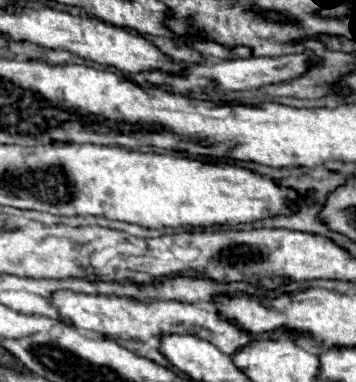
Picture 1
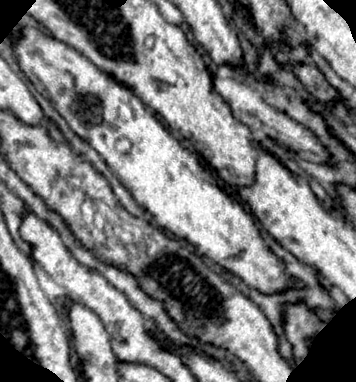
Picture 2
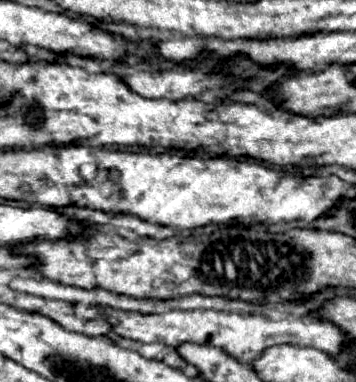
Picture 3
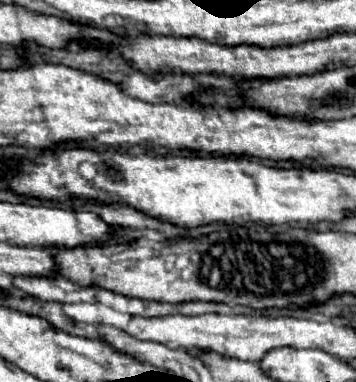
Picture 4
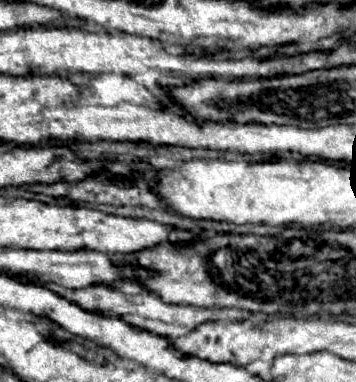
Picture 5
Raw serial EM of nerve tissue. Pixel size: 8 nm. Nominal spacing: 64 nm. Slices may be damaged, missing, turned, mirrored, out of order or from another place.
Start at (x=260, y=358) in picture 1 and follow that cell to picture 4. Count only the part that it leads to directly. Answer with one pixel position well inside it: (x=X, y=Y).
(x=316, y=372)

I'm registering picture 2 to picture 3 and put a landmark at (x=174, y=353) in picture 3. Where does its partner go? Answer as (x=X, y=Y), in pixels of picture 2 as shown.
(x=72, y=314)

